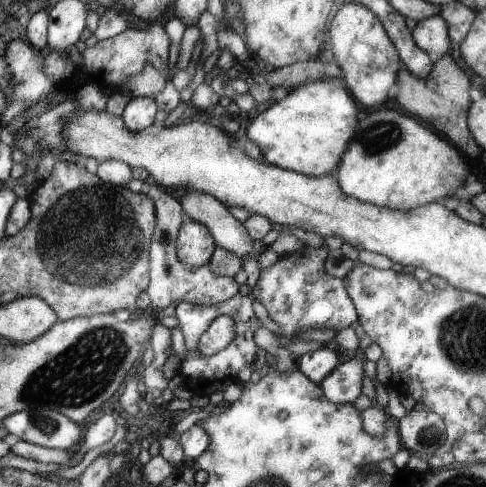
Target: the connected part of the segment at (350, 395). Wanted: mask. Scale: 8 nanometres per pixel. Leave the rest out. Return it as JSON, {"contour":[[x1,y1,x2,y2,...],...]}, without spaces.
{"contour":[[364,357,342,361,319,385,326,400,334,404,353,404,362,394,365,377]]}

